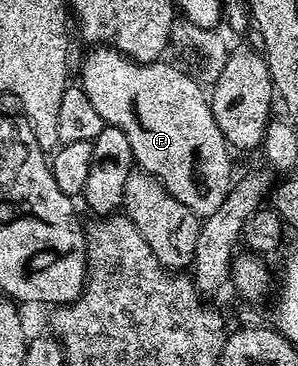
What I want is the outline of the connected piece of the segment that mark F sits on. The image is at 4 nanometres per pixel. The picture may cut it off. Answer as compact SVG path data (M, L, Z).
M95 45L87 50L90 51L82 62L82 91L88 100L92 100L105 125L120 128L120 132L128 136L137 169L159 178L164 188L168 188L168 192L172 192L172 196L176 196L176 200L180 200L180 204L198 215L199 219L212 216L212 212L224 204L232 185L232 177L230 158L226 155L226 138L214 122L207 91L200 85L199 79L195 75L194 79L192 75L185 74L180 67L173 66L167 60L131 62L111 46Z

